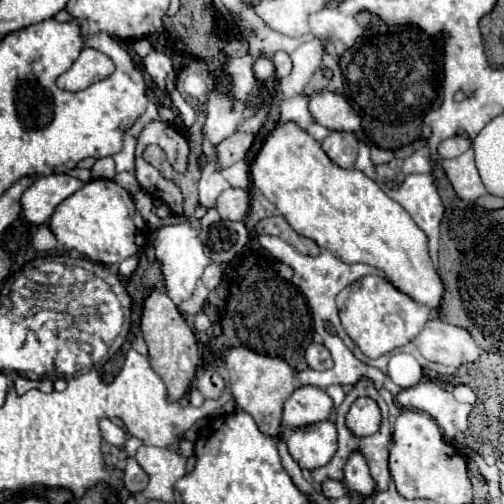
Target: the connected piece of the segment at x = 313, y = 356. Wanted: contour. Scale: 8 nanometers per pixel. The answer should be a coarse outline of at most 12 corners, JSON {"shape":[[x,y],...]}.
{"shape":[[310,343],[304,359],[308,367],[326,371],[334,365],[330,351]]}

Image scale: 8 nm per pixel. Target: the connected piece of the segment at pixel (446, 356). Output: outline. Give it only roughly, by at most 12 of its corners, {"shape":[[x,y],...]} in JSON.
{"shape":[[428,321],[414,343],[426,359],[452,367],[482,353],[466,329]]}

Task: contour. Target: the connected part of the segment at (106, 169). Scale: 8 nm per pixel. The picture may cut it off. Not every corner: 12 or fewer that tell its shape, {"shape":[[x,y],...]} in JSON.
{"shape":[[102,157],[92,167],[92,179],[114,179],[114,159]]}

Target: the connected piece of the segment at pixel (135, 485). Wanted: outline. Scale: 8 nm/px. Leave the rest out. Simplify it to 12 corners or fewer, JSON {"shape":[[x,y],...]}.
{"shape":[[134,457],[126,459],[126,487],[134,493],[146,487],[146,473]]}

